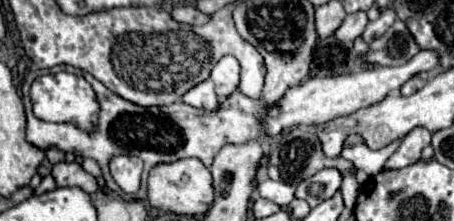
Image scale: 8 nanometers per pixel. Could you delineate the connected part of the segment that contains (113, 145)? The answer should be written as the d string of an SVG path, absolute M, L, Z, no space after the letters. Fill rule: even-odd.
M419 51L411 61L399 67L371 67L361 73L351 73L351 75L337 75L337 77L311 77L305 83L289 89L277 103L267 105L263 99L251 99L235 91L229 95L215 111L203 111L197 107L191 107L183 101L171 103L167 107L139 107L135 103L129 103L121 99L119 95L111 93L101 81L97 81L91 73L70 66L70 73L83 75L95 89L99 105L101 105L101 115L99 115L99 129L95 133L85 133L77 129L71 123L45 123L39 121L29 103L30 87L33 81L44 74L56 74L69 69L65 65L60 65L49 70L31 70L27 73L22 85L22 100L25 103L25 115L27 115L27 141L33 143L35 147L49 149L51 145L63 149L65 153L79 153L83 157L91 157L99 163L103 179L109 189L113 189L121 199L125 201L143 201L147 197L147 175L153 165L157 163L171 163L183 157L197 157L203 161L205 167L211 167L215 155L221 151L221 147L233 143L233 145L243 145L255 137L265 135L279 135L283 129L293 127L293 125L321 125L325 121L331 121L333 117L343 117L349 115L361 107L373 105L381 101L389 91L399 89L407 79L411 79L415 73L421 71L433 71L437 67L437 53L429 51ZM125 149L133 155L139 155L145 163L143 169L143 181L141 189L135 195L123 193L117 183L113 181L109 173L109 159L115 155L125 153Z

